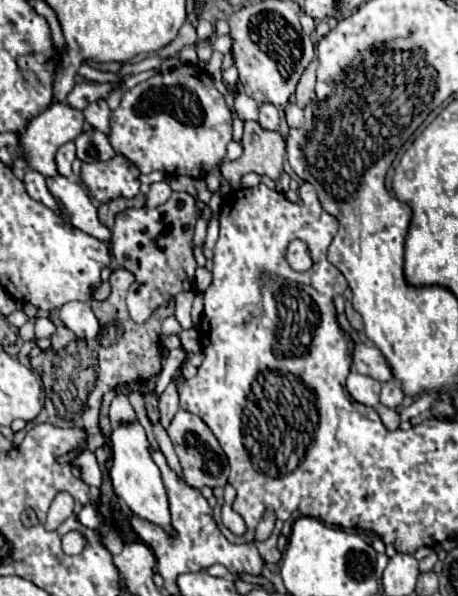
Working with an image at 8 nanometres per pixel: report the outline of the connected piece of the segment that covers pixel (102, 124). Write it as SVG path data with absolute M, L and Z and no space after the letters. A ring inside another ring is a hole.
M100 98L96 102L90 102L86 106L86 110L84 110L84 118L96 130L102 130L104 134L108 134L108 130L110 130L110 124L108 124L110 122L110 108L108 108L108 104L106 104L104 98Z

